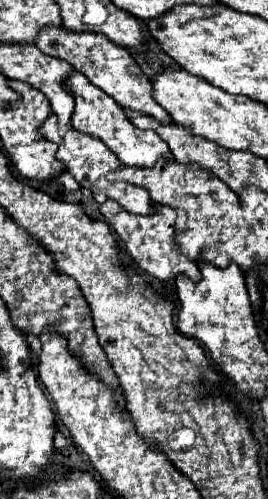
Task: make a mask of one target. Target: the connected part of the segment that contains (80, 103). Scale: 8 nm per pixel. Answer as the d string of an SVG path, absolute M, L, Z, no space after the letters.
M71 73L67 79L69 91L75 97L75 111L71 117L71 123L77 131L87 133L91 137L97 137L99 141L103 141L123 165L135 165L135 167L153 167L157 159L165 159L165 161L173 161L171 157L171 149L167 147L167 143L153 131L141 131L137 129L129 117L125 115L125 111L109 97L105 97L105 93L101 93L101 89L97 89L95 85L89 85L89 81L85 81L85 77L81 77L81 73Z

